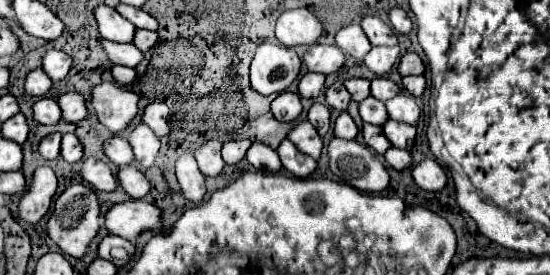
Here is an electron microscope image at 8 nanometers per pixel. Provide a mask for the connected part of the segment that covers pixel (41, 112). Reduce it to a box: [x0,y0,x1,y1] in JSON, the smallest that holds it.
[33,98,63,124]

